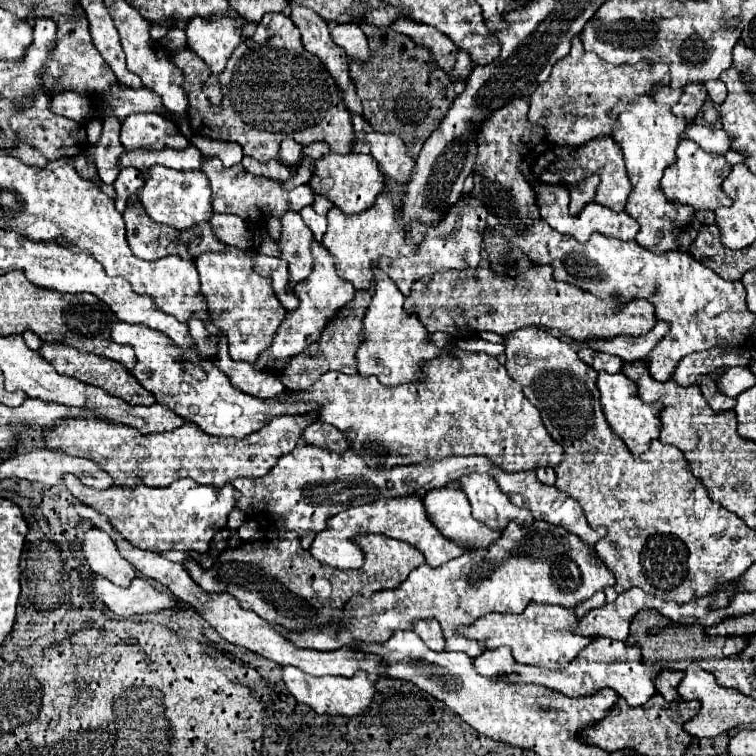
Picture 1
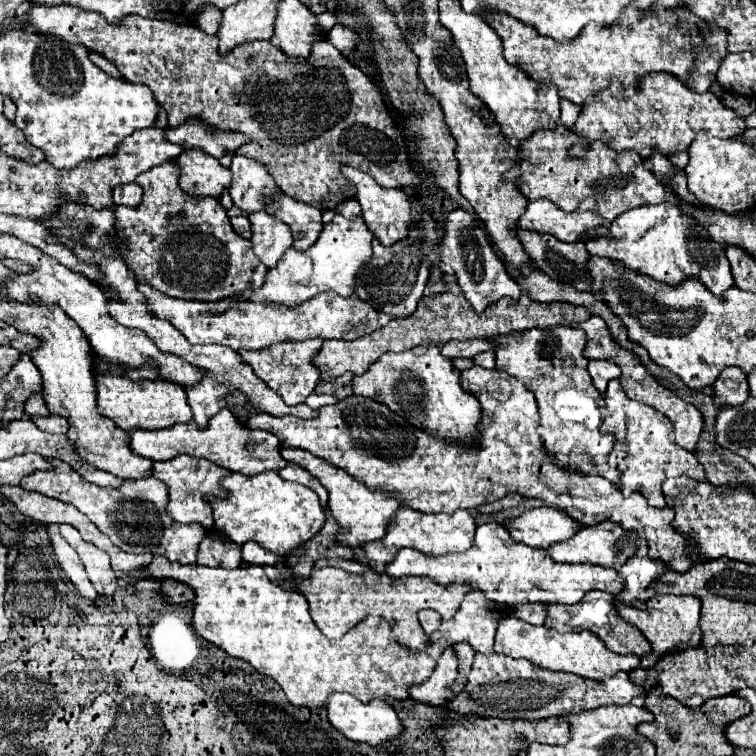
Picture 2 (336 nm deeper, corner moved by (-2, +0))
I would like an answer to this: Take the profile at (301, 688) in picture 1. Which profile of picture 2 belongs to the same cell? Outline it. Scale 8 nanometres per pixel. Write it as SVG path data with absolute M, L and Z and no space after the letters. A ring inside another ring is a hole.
M332 693L328 697L326 711L328 711L328 721L332 723L332 727L338 729L340 733L344 733L352 741L378 745L378 743L384 743L384 741L396 737L402 731L396 711L382 699L372 699L368 703L362 703L348 693Z

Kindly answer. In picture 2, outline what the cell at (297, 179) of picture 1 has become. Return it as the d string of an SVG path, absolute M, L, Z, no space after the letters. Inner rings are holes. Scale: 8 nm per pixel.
M236 155L230 165L232 183L230 183L230 197L236 207L244 213L256 213L266 207L266 199L278 199L280 187L274 181L268 165Z

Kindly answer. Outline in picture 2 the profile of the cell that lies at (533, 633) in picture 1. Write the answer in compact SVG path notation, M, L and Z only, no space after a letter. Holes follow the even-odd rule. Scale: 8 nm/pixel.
M506 617L500 621L498 631L496 631L496 643L494 643L496 653L504 653L516 659L528 659L530 663L536 663L538 667L552 669L552 671L568 671L580 677L588 679L604 679L614 675L616 671L632 671L640 665L640 659L636 655L618 655L612 653L604 641L600 641L598 635L592 631L566 631L558 633L554 627L546 625L530 625L522 619L516 617Z

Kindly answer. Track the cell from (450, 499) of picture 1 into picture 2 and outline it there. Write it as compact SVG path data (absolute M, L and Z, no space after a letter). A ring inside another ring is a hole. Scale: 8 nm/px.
M400 507L392 525L388 525L384 539L364 545L366 559L368 559L368 565L376 573L384 573L384 565L394 559L396 549L400 549L400 547L418 549L418 551L424 551L426 555L462 553L472 545L474 529L476 529L474 517L468 511L456 511L456 513L448 515L448 513L420 513L420 511L412 511L410 507Z

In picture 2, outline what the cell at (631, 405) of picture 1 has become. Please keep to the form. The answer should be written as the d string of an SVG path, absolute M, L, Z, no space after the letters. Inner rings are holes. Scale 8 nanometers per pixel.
M612 379L608 383L608 389L604 393L604 403L606 405L602 409L600 431L616 435L616 443L612 449L612 455L616 455L616 457L610 459L610 463L622 471L620 491L624 495L642 493L650 505L664 507L666 501L664 501L664 493L660 489L664 479L678 477L684 471L690 471L692 465L694 465L694 479L698 479L698 481L706 479L704 469L700 467L700 461L696 459L696 455L686 451L678 443L674 443L674 439L672 439L674 427L672 427L672 421L664 413L660 413L644 403L628 399L618 379Z

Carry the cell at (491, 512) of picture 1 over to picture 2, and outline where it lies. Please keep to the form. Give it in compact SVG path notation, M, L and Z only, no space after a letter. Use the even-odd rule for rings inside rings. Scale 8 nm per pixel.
M536 507L524 511L518 517L510 517L502 523L510 537L528 547L548 547L556 541L564 541L576 533L582 525L554 507Z

